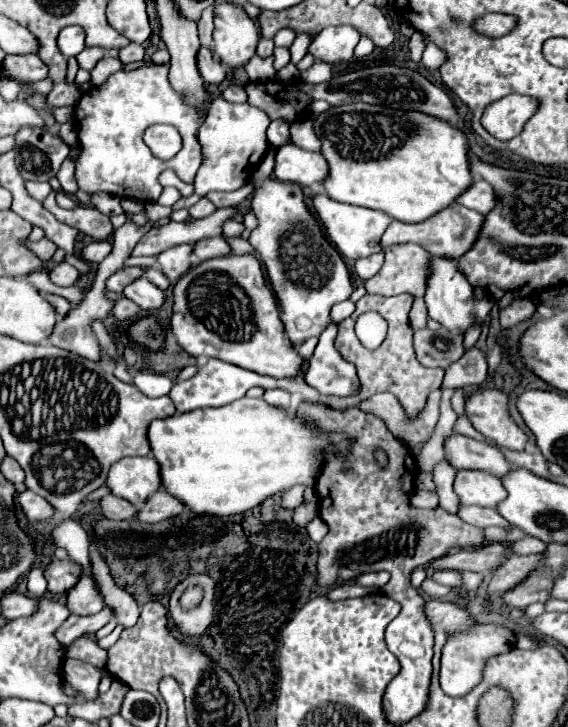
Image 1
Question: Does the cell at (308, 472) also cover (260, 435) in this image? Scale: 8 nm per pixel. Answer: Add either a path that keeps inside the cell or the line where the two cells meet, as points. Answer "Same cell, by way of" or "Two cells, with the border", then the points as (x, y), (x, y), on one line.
Same cell, by way of (279, 456)

